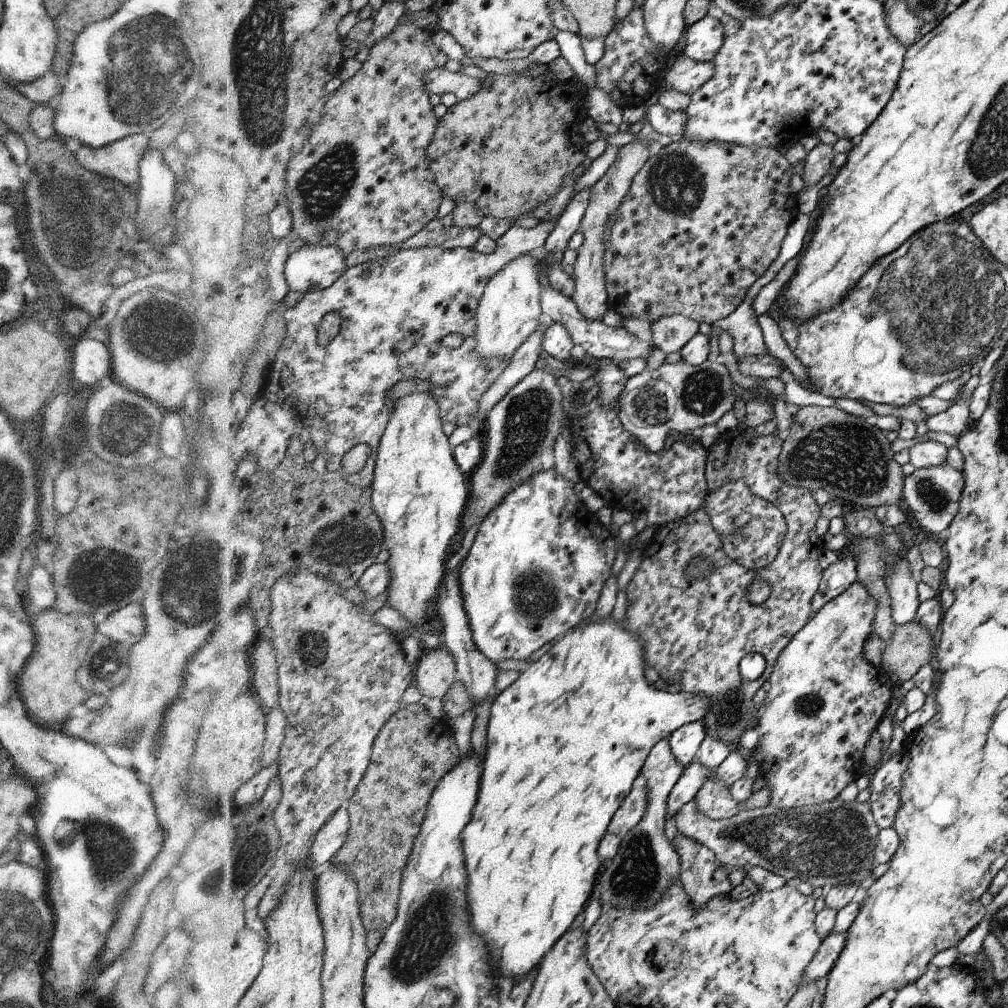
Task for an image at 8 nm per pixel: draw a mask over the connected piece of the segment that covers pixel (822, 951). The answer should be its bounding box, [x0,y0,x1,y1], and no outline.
[801,931,848,986]

